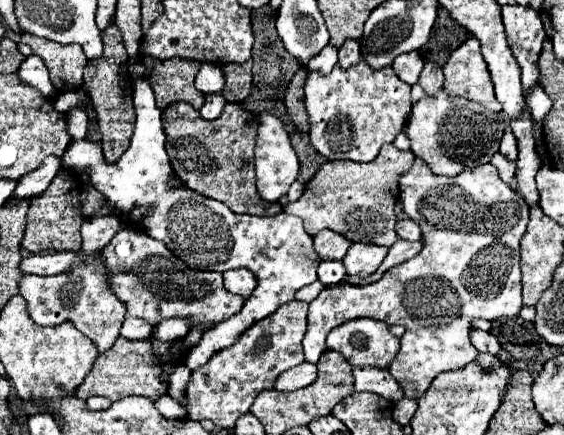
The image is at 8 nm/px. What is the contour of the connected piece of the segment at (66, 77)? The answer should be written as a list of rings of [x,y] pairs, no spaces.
[[[22,33],[22,43],[30,45],[34,55],[42,57],[54,87],[58,91],[82,89],[82,71],[88,63],[82,47],[78,45],[60,45],[48,39],[38,39],[36,35]]]

